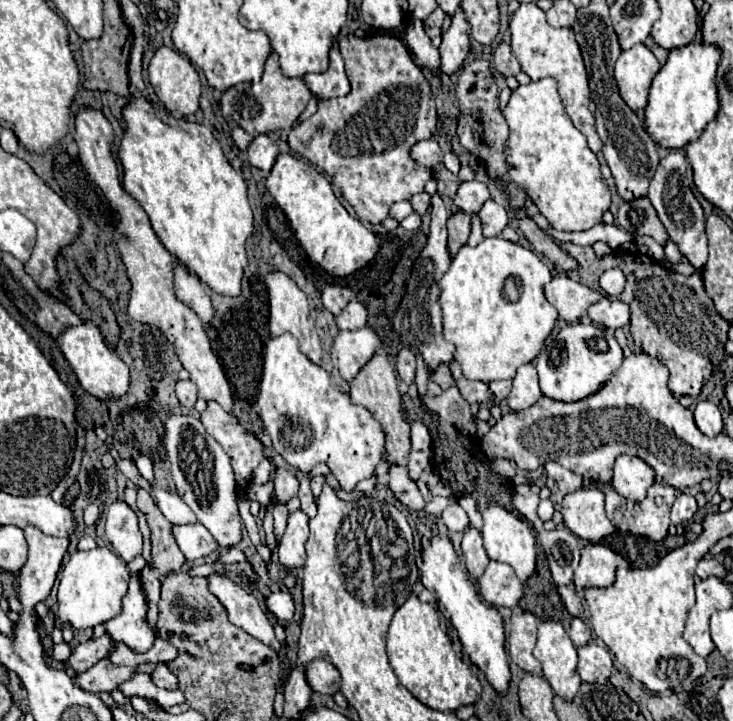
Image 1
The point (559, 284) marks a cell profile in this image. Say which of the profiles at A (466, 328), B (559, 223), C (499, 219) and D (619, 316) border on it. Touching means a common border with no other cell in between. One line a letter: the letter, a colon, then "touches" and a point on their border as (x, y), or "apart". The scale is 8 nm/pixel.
A: touches (547, 298)
B: apart
C: apart
D: touches (593, 303)

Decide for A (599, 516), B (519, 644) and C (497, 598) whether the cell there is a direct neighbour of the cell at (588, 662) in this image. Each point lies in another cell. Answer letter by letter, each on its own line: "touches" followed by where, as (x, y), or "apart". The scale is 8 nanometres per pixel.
A: apart
B: apart
C: apart

